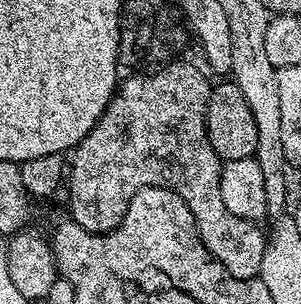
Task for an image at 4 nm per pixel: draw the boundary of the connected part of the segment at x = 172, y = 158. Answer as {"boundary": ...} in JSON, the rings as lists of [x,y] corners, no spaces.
{"boundary":[[[168,61],[157,71],[148,71],[145,75],[132,75],[128,80],[121,82],[116,88],[116,93],[112,100],[108,103],[108,108],[102,113],[102,117],[94,125],[94,129],[90,129],[88,136],[74,148],[70,155],[70,166],[66,171],[66,191],[68,187],[68,207],[70,210],[70,218],[78,225],[82,225],[82,229],[91,231],[93,235],[106,235],[120,224],[122,217],[126,213],[129,201],[134,197],[134,193],[138,193],[138,189],[143,187],[165,187],[174,193],[178,193],[178,197],[182,197],[182,201],[186,201],[186,205],[190,209],[190,213],[194,213],[194,221],[196,227],[200,230],[200,239],[206,245],[206,249],[217,261],[222,265],[222,269],[226,269],[226,273],[230,273],[230,277],[235,279],[255,279],[259,276],[260,266],[262,265],[262,257],[264,256],[264,245],[266,242],[265,228],[260,228],[259,222],[243,219],[242,217],[234,217],[234,213],[230,213],[230,209],[226,209],[226,204],[222,201],[222,187],[220,185],[220,169],[222,160],[214,153],[214,149],[208,140],[206,133],[206,109],[210,101],[210,93],[213,84],[208,83],[209,76],[203,70],[199,71],[192,63],[176,63],[177,61]]]}

